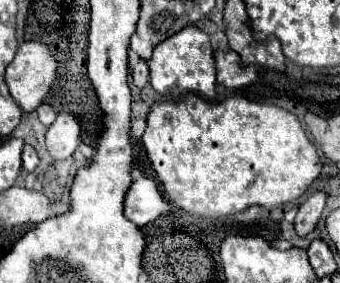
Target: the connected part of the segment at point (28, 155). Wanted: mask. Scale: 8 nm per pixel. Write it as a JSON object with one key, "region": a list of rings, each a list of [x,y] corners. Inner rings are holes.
{"region":[[[25,145],[25,147],[23,147],[21,159],[23,159],[23,169],[29,171],[29,173],[35,171],[35,167],[39,165],[39,157],[37,157],[37,153],[35,153],[35,149],[33,149],[31,145]]]}

